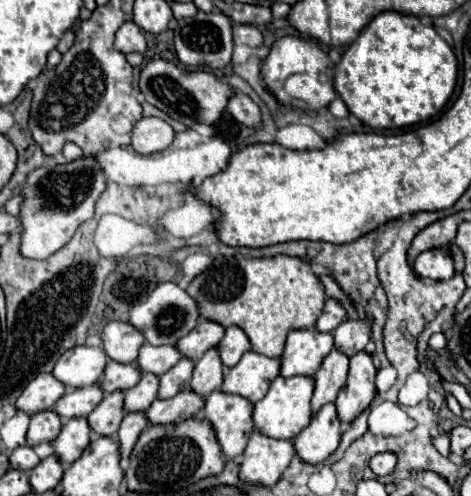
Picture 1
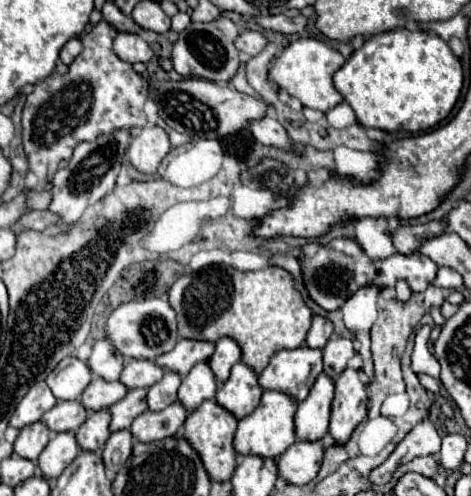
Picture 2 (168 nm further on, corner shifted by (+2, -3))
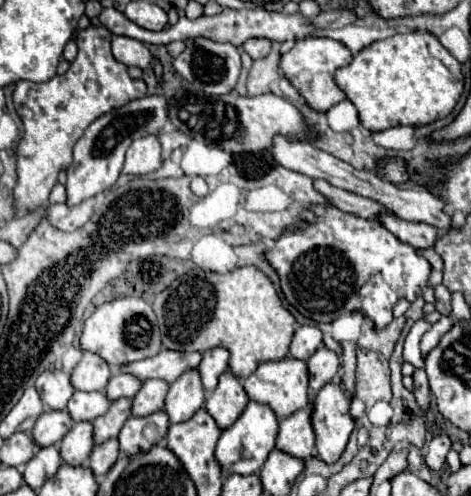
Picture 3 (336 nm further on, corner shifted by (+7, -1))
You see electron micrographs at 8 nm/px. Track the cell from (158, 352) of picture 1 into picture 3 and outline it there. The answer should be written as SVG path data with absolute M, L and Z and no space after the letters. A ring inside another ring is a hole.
M113 375L107 383L107 389L105 389L105 395L109 401L115 401L115 399L121 399L121 397L127 397L127 399L133 399L135 393L141 389L141 381L139 379L133 379L133 375Z

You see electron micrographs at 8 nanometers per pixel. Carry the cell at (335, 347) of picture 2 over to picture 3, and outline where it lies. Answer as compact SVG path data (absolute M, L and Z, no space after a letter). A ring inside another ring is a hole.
M321 347L307 359L307 369L309 369L309 389L317 393L337 375L339 357L327 347Z

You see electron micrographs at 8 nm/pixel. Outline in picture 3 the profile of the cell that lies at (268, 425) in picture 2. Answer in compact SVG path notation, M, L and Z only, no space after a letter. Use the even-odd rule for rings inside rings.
M249 401L245 411L241 413L241 417L229 429L225 429L219 437L219 443L215 449L215 459L217 459L223 475L233 475L233 473L253 475L253 473L257 473L263 467L269 451L275 447L277 427L279 427L279 421L273 415L273 411L269 411L269 407Z

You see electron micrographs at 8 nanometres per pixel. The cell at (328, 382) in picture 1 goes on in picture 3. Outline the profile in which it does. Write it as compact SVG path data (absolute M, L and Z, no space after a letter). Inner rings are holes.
M313 395L309 397L309 407L305 407L305 411L297 411L297 415L291 415L289 419L279 421L275 449L289 453L297 459L307 459L313 455L315 435L313 435L313 429L309 423L311 401L313 401Z

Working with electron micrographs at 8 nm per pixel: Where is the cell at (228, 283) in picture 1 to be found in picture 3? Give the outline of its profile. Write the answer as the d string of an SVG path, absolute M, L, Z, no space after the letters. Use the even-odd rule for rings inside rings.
M195 267L189 273L175 279L165 291L161 291L153 299L153 311L157 315L161 343L165 349L203 353L213 347L225 347L231 353L229 369L239 379L247 379L261 363L285 359L295 331L293 315L287 309L283 309L273 283L255 267L237 267L225 275L207 273Z

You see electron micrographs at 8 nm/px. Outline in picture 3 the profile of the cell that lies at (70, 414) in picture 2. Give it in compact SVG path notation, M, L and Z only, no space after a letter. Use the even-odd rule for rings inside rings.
M45 411L35 427L33 427L33 441L37 447L49 447L49 445L57 445L65 433L71 429L73 421L69 419L67 411Z

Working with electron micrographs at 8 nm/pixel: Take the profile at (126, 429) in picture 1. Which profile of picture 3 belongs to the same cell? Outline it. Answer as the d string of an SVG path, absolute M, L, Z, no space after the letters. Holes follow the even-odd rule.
M109 439L101 445L95 445L91 451L91 465L89 465L93 475L105 475L117 461L117 455L119 455L117 439Z

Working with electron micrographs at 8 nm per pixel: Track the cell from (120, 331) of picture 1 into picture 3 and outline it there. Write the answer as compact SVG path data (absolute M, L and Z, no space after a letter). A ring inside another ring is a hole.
M83 353L81 363L71 373L71 385L77 391L105 391L111 377L109 365L93 353Z

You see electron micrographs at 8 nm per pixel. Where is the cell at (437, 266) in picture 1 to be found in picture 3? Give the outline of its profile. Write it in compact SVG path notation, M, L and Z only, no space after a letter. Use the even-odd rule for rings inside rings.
M311 205L309 211L313 219L309 219L297 229L285 229L275 239L275 245L263 253L265 261L279 275L285 299L303 317L315 323L331 323L345 313L361 311L365 317L371 319L375 329L383 329L393 321L393 307L399 299L407 299L411 303L423 293L423 287L429 283L431 273L429 261L421 257L411 245L401 243L395 235L385 231L381 223L327 205Z

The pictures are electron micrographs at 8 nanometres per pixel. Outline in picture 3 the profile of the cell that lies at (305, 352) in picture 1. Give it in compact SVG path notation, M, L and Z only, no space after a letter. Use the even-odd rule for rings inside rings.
M285 357L281 361L269 361L269 363L263 363L261 367L257 367L257 371L243 381L243 387L251 401L271 407L275 417L283 419L283 417L291 417L293 413L307 407L307 397L309 397L307 379L309 379L307 363L293 359L293 357Z

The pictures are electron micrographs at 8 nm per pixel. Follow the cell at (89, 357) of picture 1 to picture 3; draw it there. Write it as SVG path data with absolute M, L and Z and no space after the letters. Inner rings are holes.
M45 371L37 377L35 389L41 395L41 401L51 411L61 411L67 407L67 401L73 395L73 385L69 383L69 375L63 371Z

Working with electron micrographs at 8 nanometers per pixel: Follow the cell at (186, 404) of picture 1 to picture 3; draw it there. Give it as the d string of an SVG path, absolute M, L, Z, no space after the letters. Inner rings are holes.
M163 411L147 417L129 417L119 433L119 449L123 455L149 451L167 435L167 429L169 419Z

